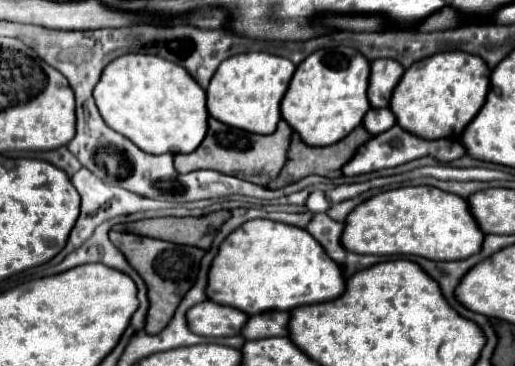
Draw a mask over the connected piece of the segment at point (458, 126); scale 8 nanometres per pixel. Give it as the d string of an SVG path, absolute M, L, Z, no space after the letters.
M445 51L413 63L393 91L389 109L397 125L417 137L441 139L459 135L477 115L489 91L491 69L477 55L463 51Z

